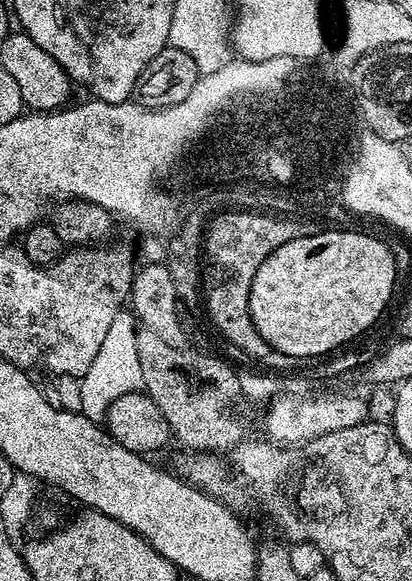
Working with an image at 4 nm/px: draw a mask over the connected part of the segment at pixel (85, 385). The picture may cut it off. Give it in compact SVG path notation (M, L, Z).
M122 312L114 316L114 324L110 324L110 329L106 332L106 340L102 343L98 356L94 356L94 364L90 364L84 377L79 379L79 413L93 420L103 419L108 413L110 404L114 404L118 396L135 394L143 387L142 364L138 364L137 329L138 323L131 313Z

